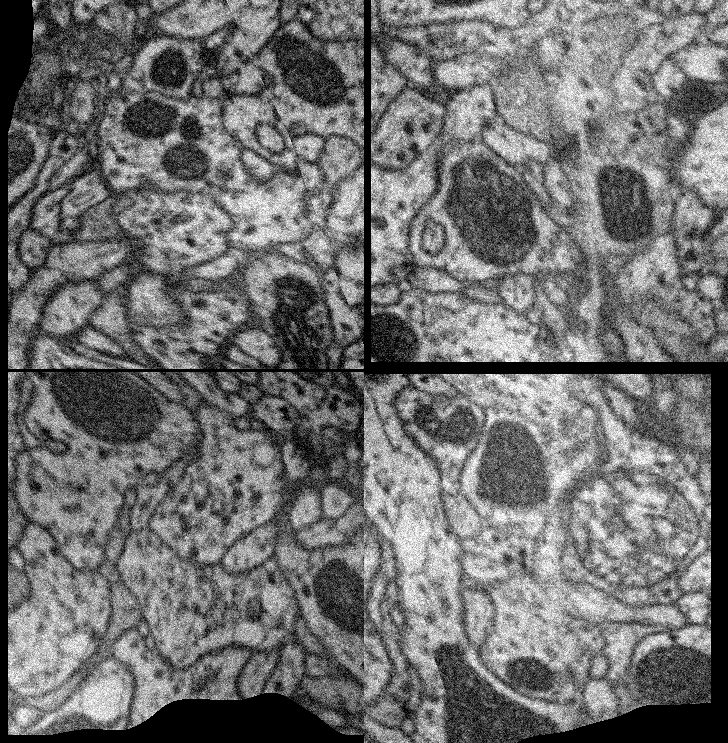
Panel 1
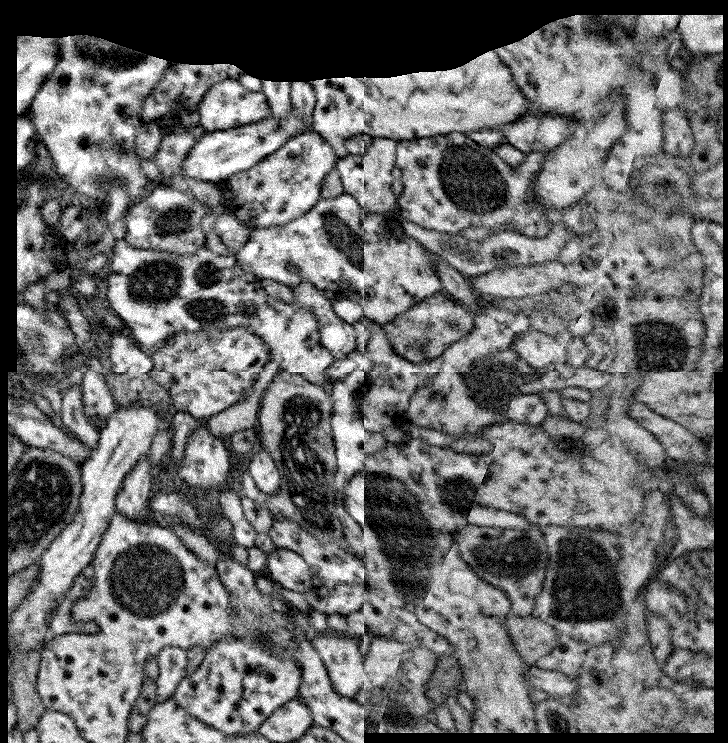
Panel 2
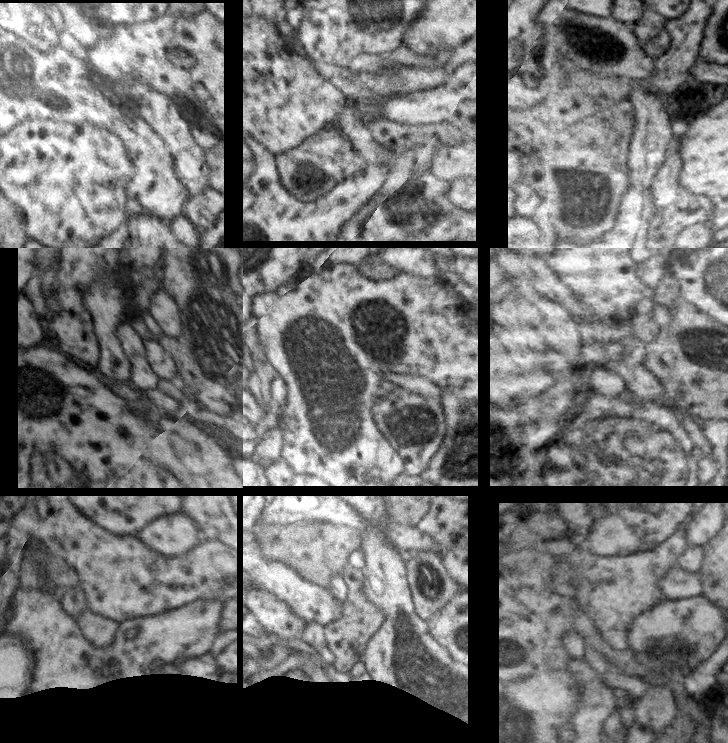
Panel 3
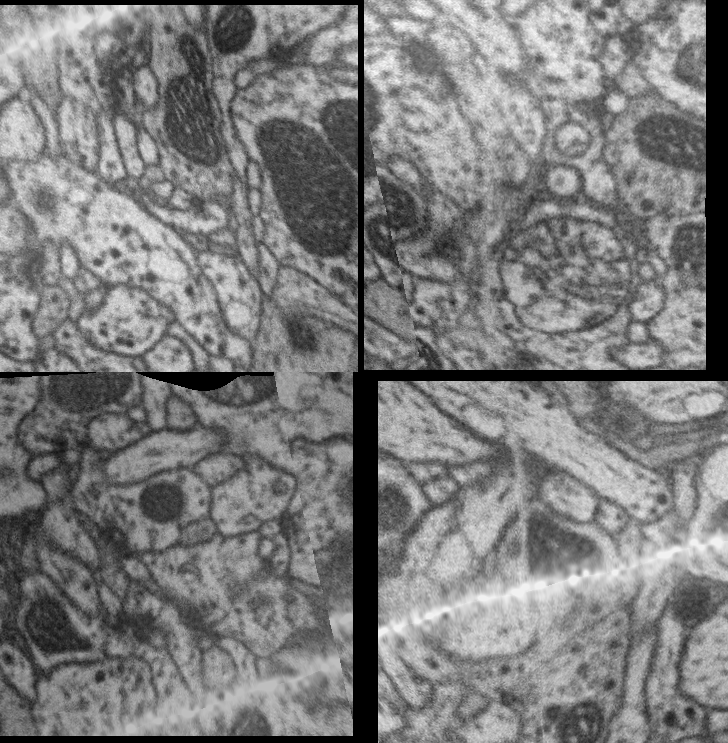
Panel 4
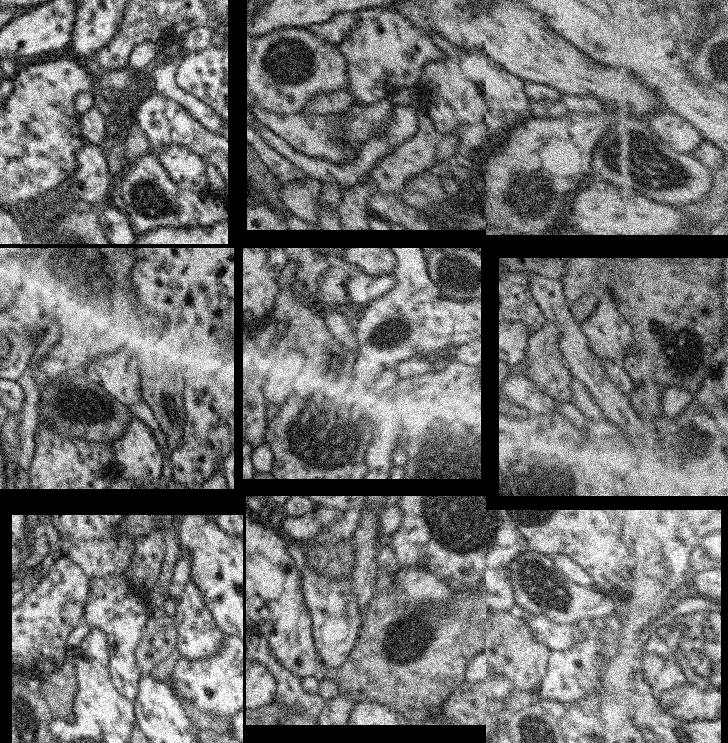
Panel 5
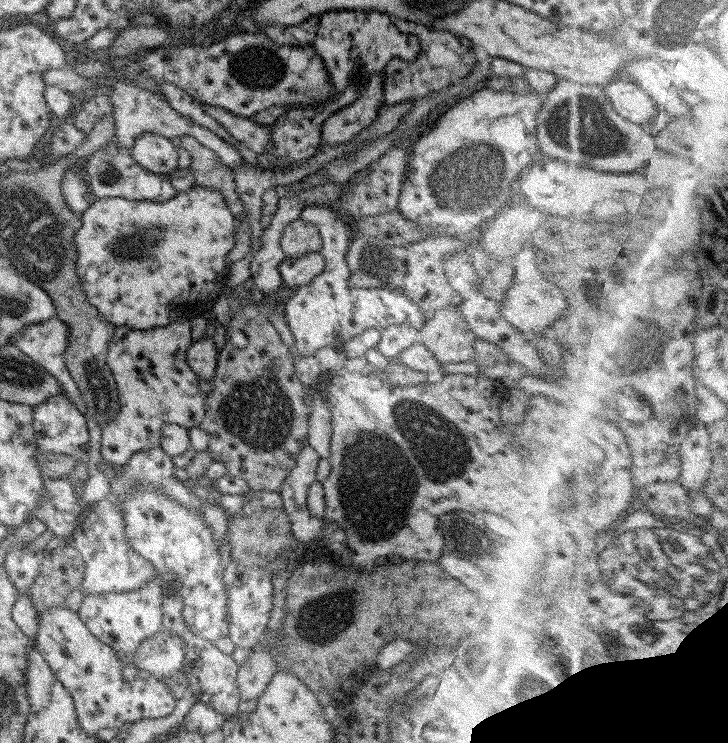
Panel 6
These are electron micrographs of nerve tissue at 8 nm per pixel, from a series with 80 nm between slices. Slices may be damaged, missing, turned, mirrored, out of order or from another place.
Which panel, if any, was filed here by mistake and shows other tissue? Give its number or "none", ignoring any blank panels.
none

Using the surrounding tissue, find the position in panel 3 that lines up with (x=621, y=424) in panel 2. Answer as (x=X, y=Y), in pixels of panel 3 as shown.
(x=528, y=292)

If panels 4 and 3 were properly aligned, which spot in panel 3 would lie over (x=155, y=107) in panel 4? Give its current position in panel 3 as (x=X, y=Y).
(x=174, y=327)

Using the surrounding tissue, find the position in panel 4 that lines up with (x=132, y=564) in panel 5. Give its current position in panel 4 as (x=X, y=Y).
(x=11, y=241)

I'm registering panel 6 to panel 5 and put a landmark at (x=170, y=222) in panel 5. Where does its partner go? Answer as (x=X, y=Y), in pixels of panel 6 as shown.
(x=132, y=195)

